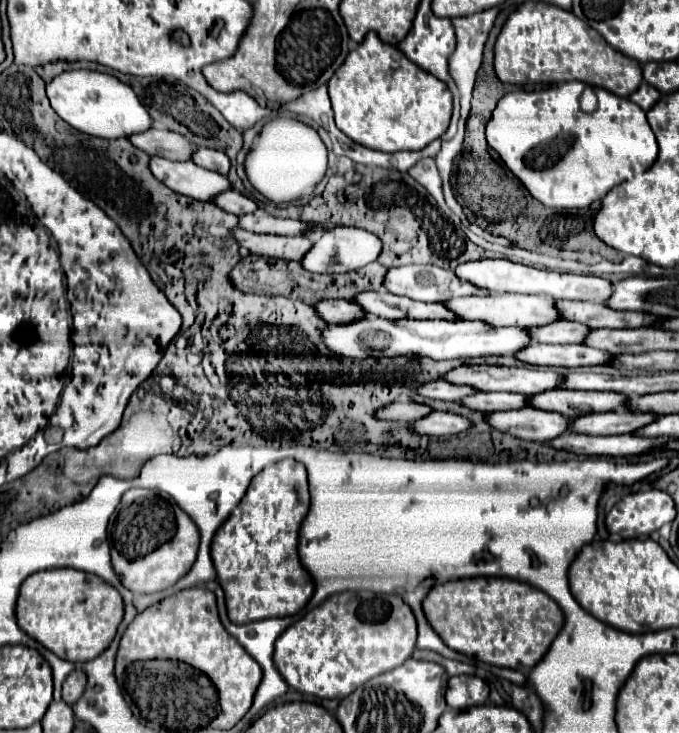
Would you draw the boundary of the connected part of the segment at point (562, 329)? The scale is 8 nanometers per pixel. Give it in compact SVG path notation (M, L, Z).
M555 321L551 325L545 327L537 327L537 329L529 329L533 341L539 343L557 343L557 345L583 345L585 337L589 337L589 333L593 331L591 327L583 325L583 323L575 323L575 321Z

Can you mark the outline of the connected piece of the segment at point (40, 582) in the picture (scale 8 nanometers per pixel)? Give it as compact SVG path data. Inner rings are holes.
M49 569L33 573L21 585L19 599L17 599L17 625L29 637L45 645L49 651L53 651L57 657L67 659L71 663L85 663L101 655L113 641L123 617L123 597L117 593L117 589L113 589L113 585L109 585L107 581L101 581L101 577L77 569Z

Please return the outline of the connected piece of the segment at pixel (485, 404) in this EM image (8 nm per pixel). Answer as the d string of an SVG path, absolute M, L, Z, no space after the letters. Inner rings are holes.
M475 393L471 397L461 399L463 405L471 409L479 409L485 413L495 413L495 411L509 411L509 409L523 409L529 407L529 395L521 393Z

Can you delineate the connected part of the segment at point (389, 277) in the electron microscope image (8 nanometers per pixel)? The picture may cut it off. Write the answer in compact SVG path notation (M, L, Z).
M437 265L393 267L385 275L385 289L393 295L425 303L443 303L457 297L491 293L487 289L477 289L477 285L469 285L469 281L457 281L453 271Z

